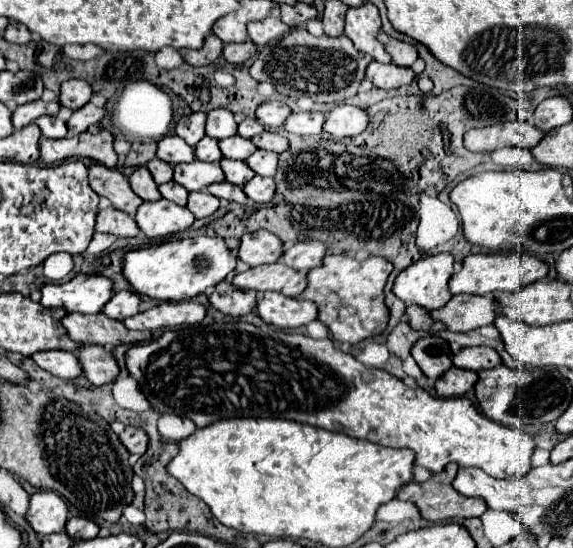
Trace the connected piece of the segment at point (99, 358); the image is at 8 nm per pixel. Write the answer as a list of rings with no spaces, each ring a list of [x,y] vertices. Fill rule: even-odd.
[[[85,345],[79,353],[77,353],[85,377],[93,383],[93,385],[105,385],[111,383],[117,375],[119,375],[119,365],[113,357],[113,353],[107,347],[101,345]]]

